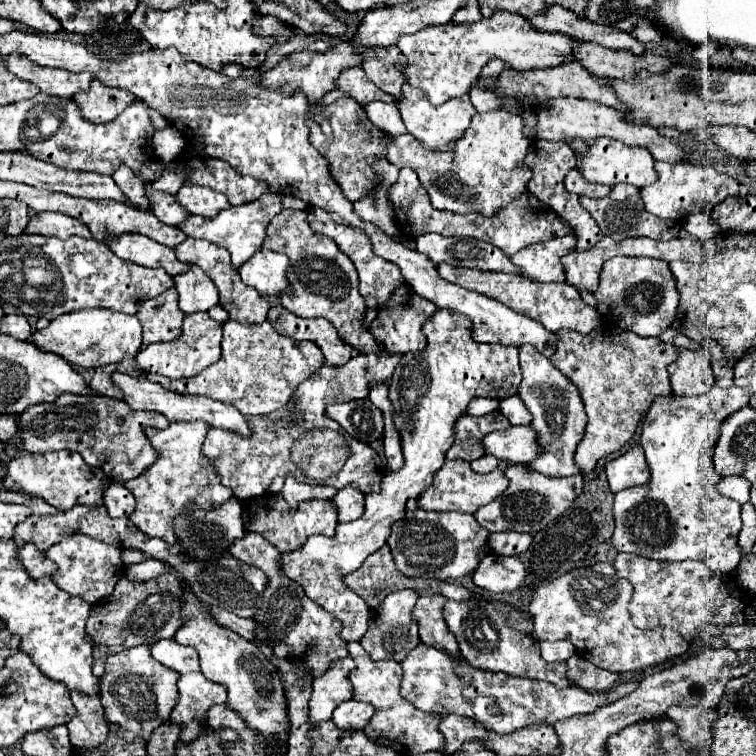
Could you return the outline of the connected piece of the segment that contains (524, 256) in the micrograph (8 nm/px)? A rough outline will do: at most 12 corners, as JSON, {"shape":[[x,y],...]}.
{"shape":[[568,234],[528,246],[510,260],[520,276],[564,282],[560,256],[576,236]]}

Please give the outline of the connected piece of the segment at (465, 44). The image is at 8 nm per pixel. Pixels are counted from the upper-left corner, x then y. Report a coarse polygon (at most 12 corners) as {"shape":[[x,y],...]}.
{"shape":[[494,12],[400,36],[404,78],[432,104],[500,58],[516,70],[572,56],[576,40]]}

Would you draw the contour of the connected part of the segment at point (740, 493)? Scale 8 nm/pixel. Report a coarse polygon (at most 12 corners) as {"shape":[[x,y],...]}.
{"shape":[[722,476],[720,492],[744,504],[750,482],[744,476]]}

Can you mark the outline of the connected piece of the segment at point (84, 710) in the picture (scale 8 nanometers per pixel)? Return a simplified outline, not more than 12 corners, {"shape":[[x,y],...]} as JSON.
{"shape":[[70,692],[76,716],[66,724],[72,746],[108,736],[100,700]]}

